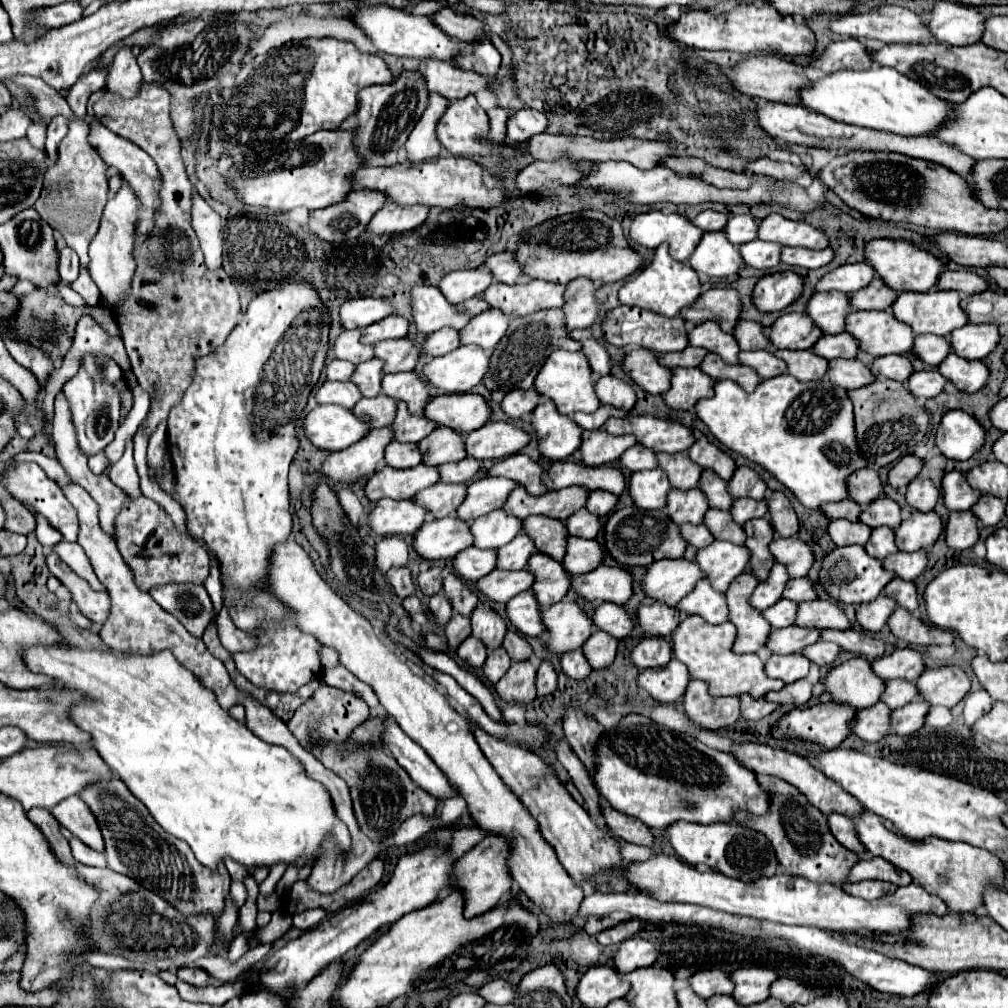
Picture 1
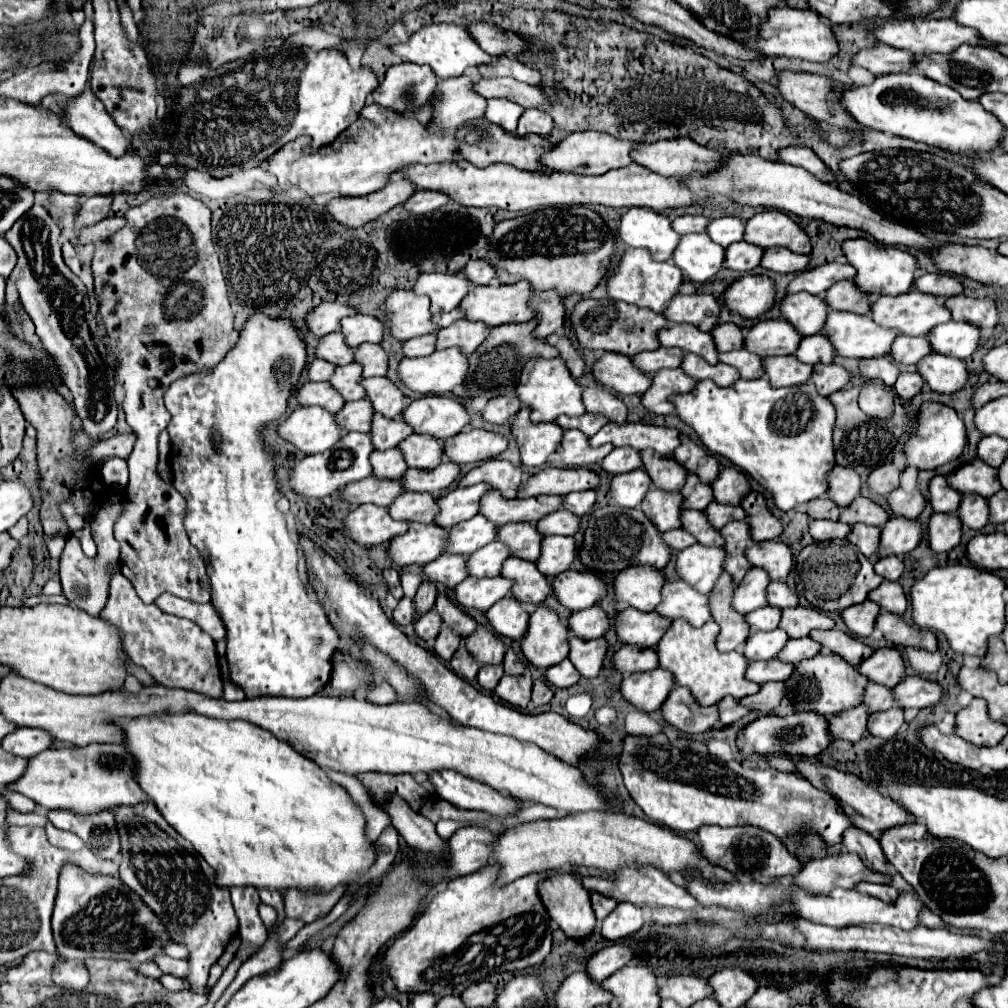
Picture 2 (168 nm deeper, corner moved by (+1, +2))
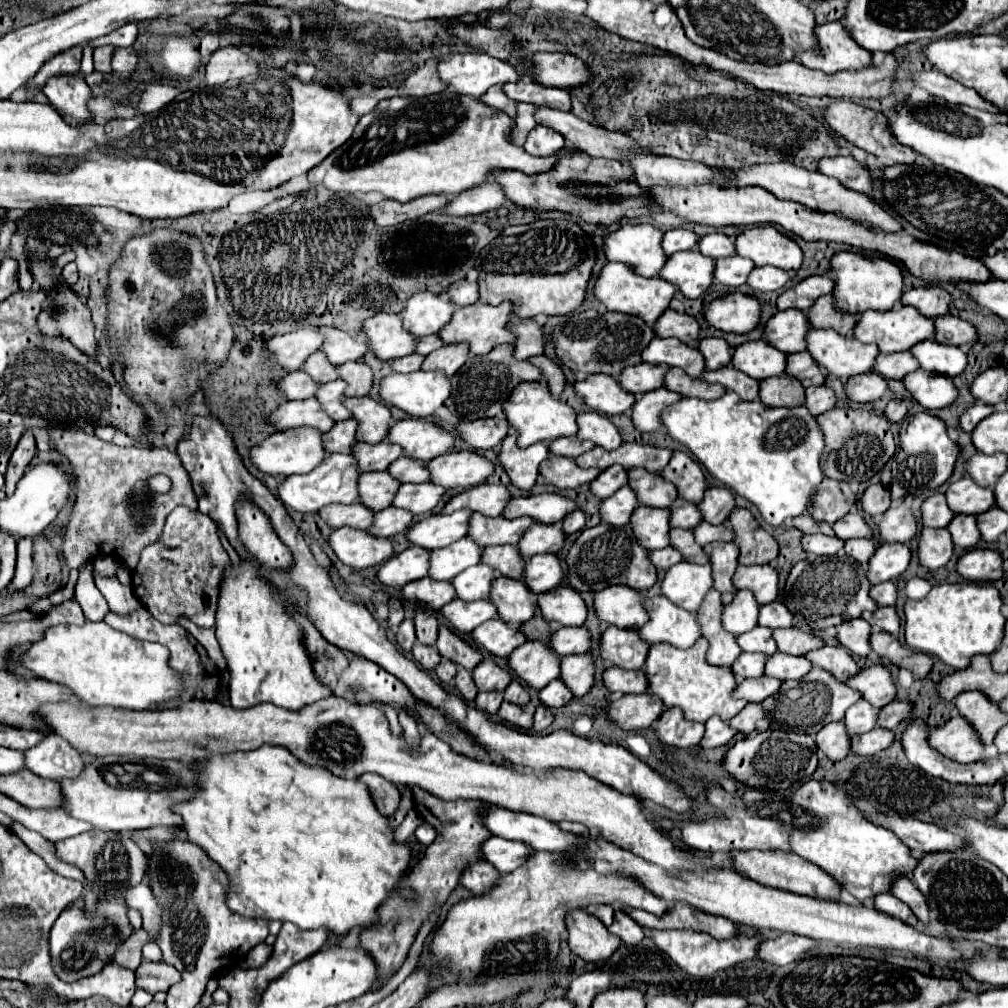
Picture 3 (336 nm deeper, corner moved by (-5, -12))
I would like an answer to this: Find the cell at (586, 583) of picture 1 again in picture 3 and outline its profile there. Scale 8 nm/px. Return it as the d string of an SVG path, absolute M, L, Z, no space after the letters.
M560 586L540 594L538 608L546 622L558 622L560 626L582 626L588 612L576 590Z

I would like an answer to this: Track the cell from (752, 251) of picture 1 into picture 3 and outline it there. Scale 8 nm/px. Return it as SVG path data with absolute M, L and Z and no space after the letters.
M728 256L728 258L718 258L714 266L714 280L718 280L724 286L742 286L754 268L754 262L738 256Z

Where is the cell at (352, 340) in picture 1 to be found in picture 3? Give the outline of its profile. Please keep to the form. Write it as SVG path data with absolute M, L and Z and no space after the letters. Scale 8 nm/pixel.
M314 352L308 356L308 360L304 362L302 370L306 370L306 374L310 374L312 380L324 384L324 382L330 382L330 380L336 380L338 374L336 374L336 368L326 362L326 356L322 352Z

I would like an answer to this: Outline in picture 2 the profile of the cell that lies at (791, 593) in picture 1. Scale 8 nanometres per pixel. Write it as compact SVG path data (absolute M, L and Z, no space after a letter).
M776 580L768 586L768 604L778 606L782 610L790 606L798 606L798 592L790 588L786 582Z

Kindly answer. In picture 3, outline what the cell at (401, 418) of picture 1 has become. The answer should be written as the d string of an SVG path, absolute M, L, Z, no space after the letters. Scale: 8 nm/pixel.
M386 440L378 444L358 442L356 446L352 446L352 456L358 464L358 472L380 472L402 456L402 448Z

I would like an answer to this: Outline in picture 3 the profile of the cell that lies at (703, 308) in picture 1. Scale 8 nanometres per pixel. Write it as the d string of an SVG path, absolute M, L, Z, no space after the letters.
M668 308L652 326L654 334L658 338L678 338L684 344L696 346L698 344L698 322L688 316L688 314L680 314L672 308Z

